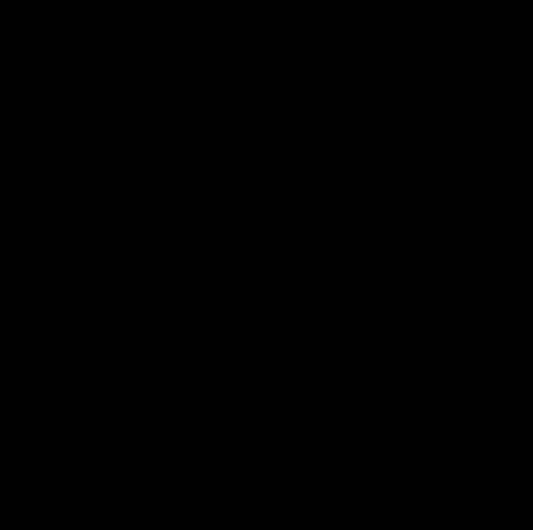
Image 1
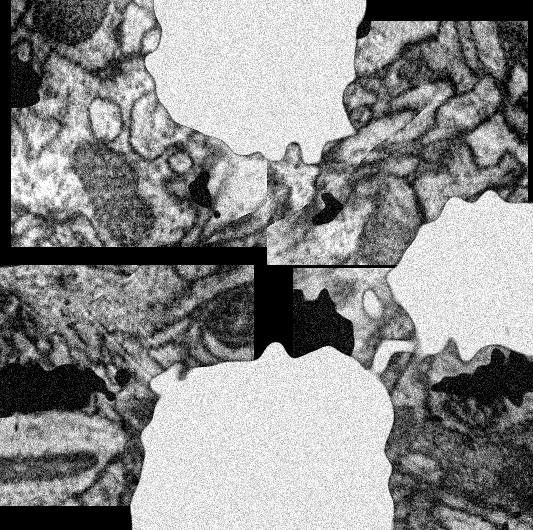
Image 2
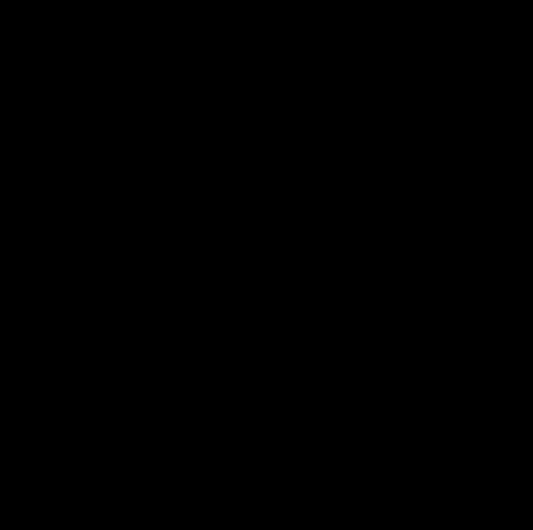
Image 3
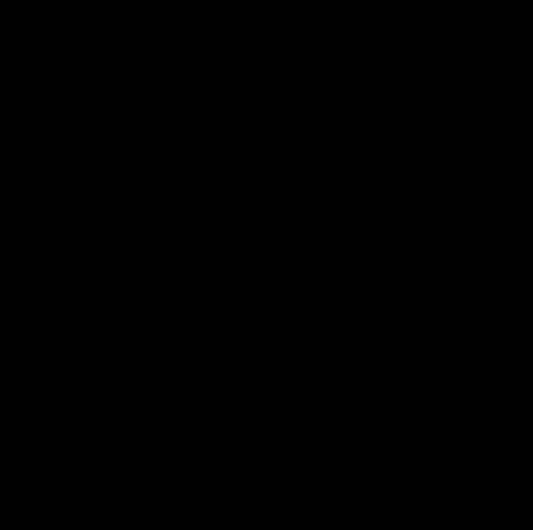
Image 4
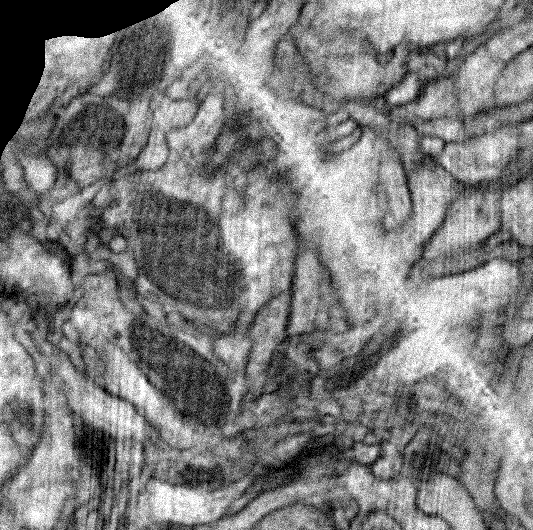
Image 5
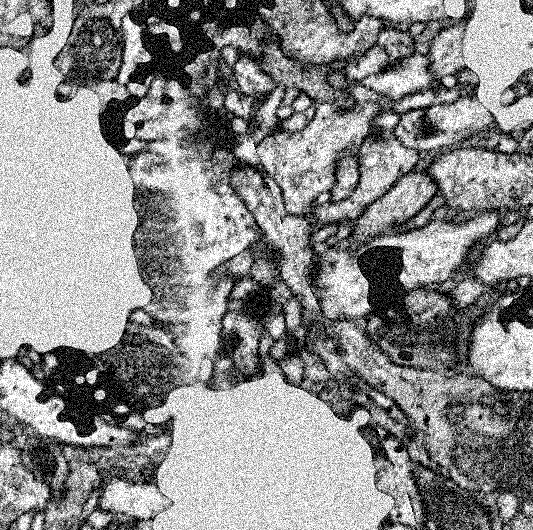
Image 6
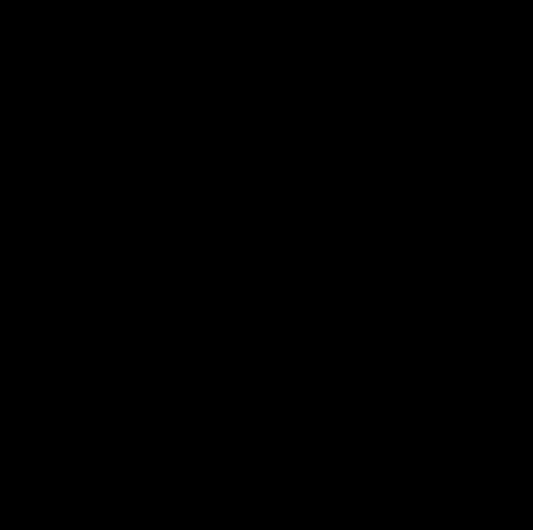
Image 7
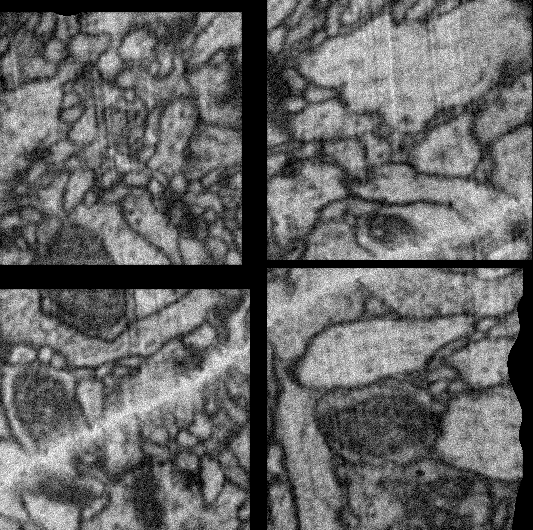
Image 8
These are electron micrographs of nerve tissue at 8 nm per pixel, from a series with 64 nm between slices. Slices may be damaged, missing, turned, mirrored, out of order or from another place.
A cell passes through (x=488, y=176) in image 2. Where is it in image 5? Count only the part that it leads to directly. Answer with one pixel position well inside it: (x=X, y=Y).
(x=472, y=222)

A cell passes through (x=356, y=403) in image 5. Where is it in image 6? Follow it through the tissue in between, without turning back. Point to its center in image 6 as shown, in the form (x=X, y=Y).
(x=292, y=368)

